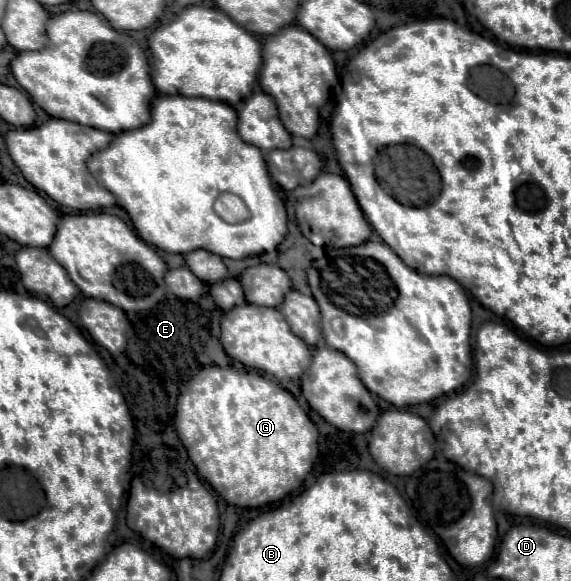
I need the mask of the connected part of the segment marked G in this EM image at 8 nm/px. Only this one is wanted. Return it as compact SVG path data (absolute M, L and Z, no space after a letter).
M208 365L190 379L178 397L174 427L196 471L226 503L236 507L262 507L280 501L302 485L318 457L318 429L298 401L272 379L232 367Z

